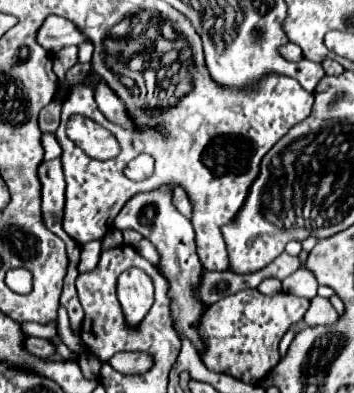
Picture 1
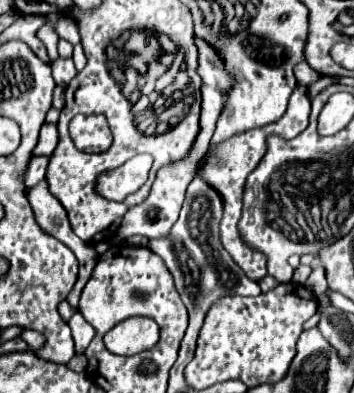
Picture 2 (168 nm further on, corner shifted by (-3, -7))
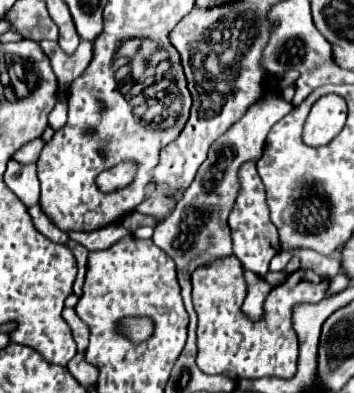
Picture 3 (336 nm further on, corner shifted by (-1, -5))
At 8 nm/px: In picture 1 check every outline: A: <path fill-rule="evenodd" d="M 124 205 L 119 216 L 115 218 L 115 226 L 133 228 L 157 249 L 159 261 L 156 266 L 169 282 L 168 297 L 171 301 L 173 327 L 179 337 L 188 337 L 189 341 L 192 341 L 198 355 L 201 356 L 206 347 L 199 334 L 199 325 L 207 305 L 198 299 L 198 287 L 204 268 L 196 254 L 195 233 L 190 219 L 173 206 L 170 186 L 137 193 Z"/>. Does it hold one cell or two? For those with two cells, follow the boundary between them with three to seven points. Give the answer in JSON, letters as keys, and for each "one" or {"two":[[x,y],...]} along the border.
{"A":"one"}

